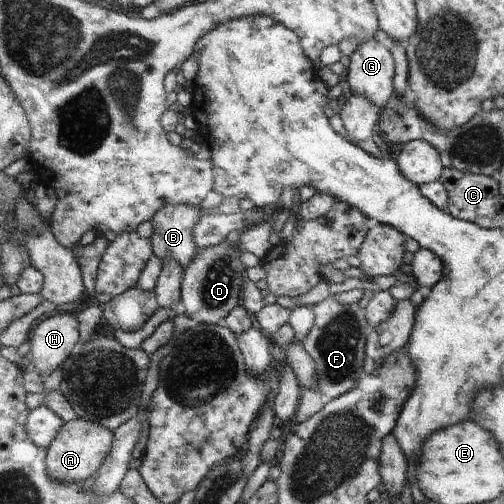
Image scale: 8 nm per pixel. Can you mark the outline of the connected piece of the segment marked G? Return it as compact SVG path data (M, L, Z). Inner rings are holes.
M373 39L358 45L349 57L345 78L352 94L367 98L382 110L396 95L394 54L384 42Z

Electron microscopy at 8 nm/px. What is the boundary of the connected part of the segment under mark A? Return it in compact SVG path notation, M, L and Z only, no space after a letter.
M85 418L65 421L57 438L48 448L47 474L51 478L65 483L83 482L83 480L91 478L93 474L98 474L102 469L103 463L111 452L114 438L114 431L97 422L91 422Z

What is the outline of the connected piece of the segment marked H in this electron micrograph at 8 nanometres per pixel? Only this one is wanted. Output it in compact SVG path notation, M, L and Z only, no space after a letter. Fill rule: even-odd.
M61 312L35 324L30 338L32 360L29 368L41 377L55 372L78 348L79 318L71 312Z

